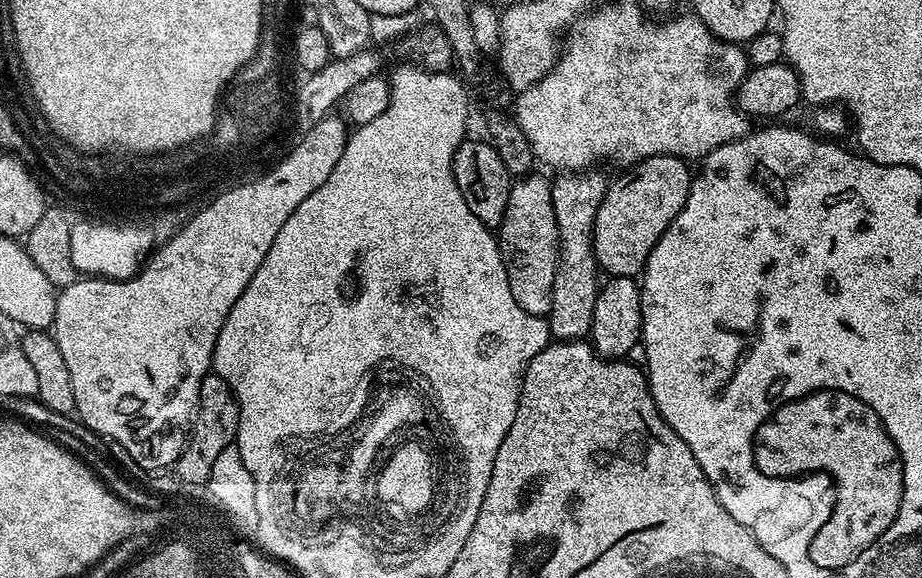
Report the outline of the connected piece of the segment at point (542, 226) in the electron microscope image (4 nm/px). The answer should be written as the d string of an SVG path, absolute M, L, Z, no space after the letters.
M523 175L513 183L510 202L506 202L506 210L502 214L498 239L514 302L518 302L518 306L522 306L526 314L547 317L560 261L558 218L554 218L552 180L534 175Z

